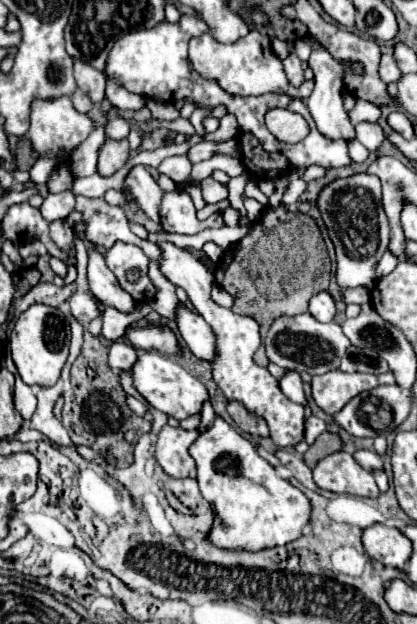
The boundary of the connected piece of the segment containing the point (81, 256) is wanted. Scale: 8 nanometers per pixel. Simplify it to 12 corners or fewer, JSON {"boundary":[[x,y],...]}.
{"boundary":[[74,238],[76,246],[76,284],[88,290],[86,284],[86,262],[88,252],[82,238]]}

